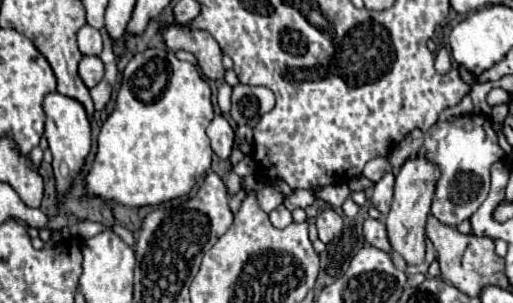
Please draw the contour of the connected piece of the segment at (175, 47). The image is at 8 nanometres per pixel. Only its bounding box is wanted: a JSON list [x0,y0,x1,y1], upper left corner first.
[163,23,225,79]

